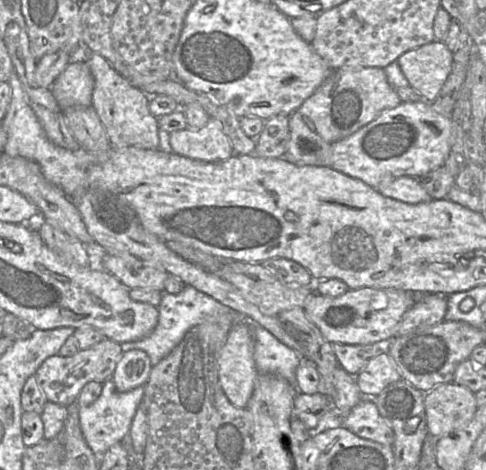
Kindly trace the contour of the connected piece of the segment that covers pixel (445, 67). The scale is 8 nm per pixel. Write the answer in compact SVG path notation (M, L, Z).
M433 40L406 51L397 62L409 85L423 100L432 102L452 71L453 56L444 41Z

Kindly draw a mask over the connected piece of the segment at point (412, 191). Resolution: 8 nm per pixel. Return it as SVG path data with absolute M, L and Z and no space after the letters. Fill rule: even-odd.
M401 176L387 178L377 190L384 196L409 204L418 204L432 200L418 178Z

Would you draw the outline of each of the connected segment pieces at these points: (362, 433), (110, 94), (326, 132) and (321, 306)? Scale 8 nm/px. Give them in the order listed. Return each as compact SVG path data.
M361 399L347 415L340 417L340 425L360 438L393 446L394 432L379 414L374 399Z
M89 53L86 59L94 77L91 106L99 116L112 147L136 146L145 149L159 149L159 118L149 110L151 96L133 85L100 54Z
M343 66L330 75L289 118L286 160L298 165L331 166L331 147L373 121L383 110L402 103L382 67Z
M360 288L338 297L310 294L302 308L329 343L350 345L386 344L396 337L403 315L413 306L411 292L397 289Z

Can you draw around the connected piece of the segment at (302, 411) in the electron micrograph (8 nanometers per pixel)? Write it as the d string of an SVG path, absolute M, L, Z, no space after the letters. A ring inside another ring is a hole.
M322 392L298 393L294 400L294 414L309 430L314 430L322 417L331 410L330 398Z

